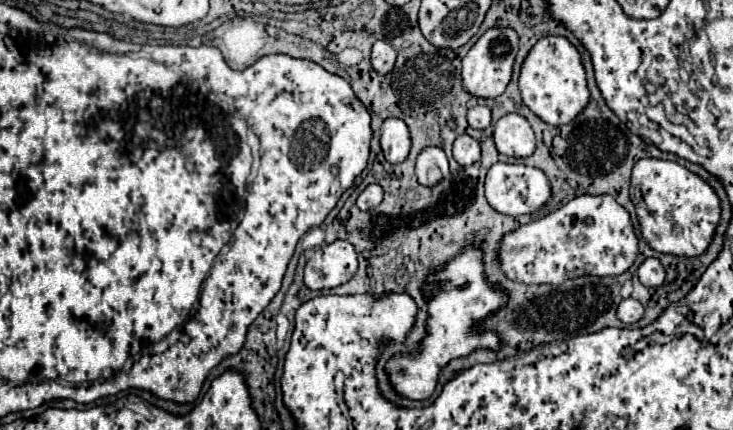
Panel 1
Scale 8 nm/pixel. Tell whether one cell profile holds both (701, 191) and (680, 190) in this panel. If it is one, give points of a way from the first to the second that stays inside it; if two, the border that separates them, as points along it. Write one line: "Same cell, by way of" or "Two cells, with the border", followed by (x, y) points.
Same cell, by way of (688, 196)

